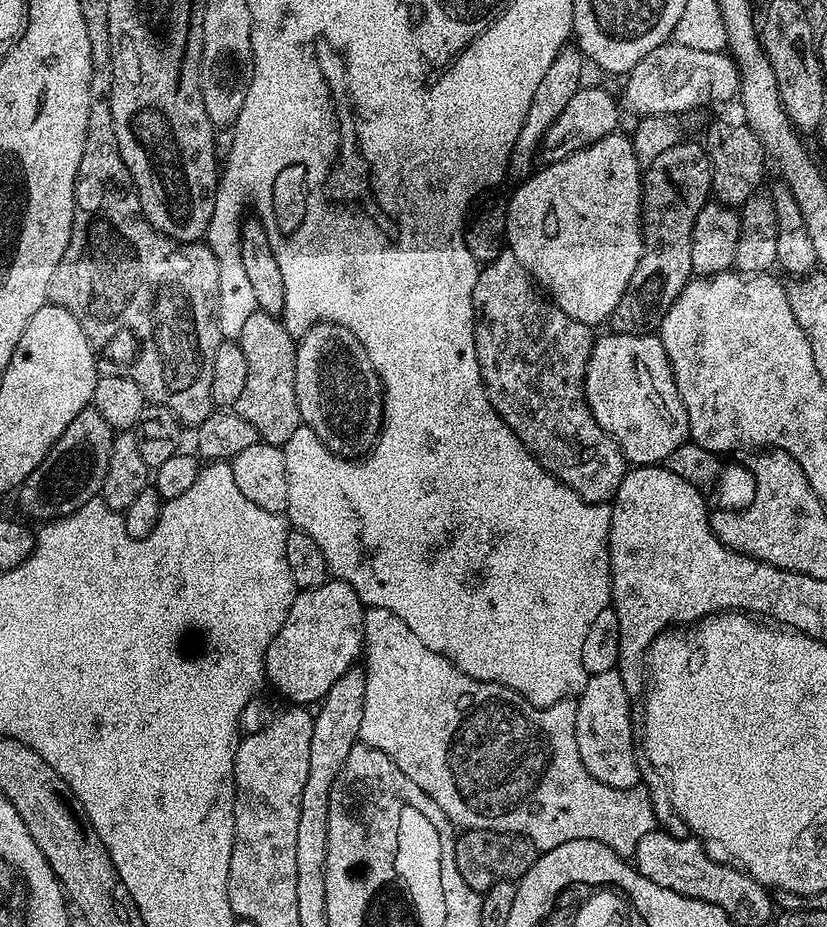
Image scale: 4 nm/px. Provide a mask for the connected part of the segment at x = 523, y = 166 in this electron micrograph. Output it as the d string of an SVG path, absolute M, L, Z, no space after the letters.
M566 43L560 48L554 61L550 64L546 75L538 82L538 87L534 90L533 101L526 112L526 118L523 120L522 128L519 130L518 138L512 147L512 153L509 156L509 173L519 178L527 177L533 169L540 143L544 139L546 130L553 124L554 119L562 114L562 110L566 108L566 103L570 102L580 88L580 76L582 74L582 62L584 63L583 53L577 45Z

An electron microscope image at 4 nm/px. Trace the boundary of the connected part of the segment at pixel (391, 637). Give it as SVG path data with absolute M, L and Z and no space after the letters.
M365 607L364 646L366 660L368 656L368 666L366 665L368 690L365 694L365 708L362 710L359 739L369 744L371 748L385 752L426 795L434 798L434 802L438 802L438 806L446 814L448 821L457 829L532 832L532 836L536 836L540 844L557 844L557 846L562 846L562 842L574 842L575 840L599 840L610 850L614 850L617 855L628 858L635 853L638 842L642 842L642 838L646 838L646 834L650 834L657 827L658 819L652 808L652 797L643 787L613 786L611 783L596 780L588 773L578 754L576 704L572 700L559 700L557 704L551 704L549 708L539 708L505 684L497 684L494 680L476 680L475 677L466 675L452 661L447 660L441 652L435 652L426 647L402 618L385 608Z

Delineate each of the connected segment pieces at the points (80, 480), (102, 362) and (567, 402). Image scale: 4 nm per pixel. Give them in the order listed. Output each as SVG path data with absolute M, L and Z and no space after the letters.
M94 406L83 408L70 422L70 426L58 438L58 442L48 452L48 457L26 478L19 489L20 504L28 516L38 522L51 522L62 516L74 514L82 506L97 499L103 490L110 462L114 430L102 418Z
M96 98L93 99L92 105L88 107L88 129L86 130L86 146L82 150L82 162L78 166L78 174L76 175L76 209L74 210L74 226L72 227L72 237L66 246L66 250L62 254L62 258L58 262L58 266L54 270L54 278L50 278L50 286L48 287L49 301L58 306L62 306L66 310L70 310L70 314L74 314L78 318L78 322L82 326L84 333L88 335L88 340L92 343L93 348L98 350L98 372L100 376L129 376L137 386L143 390L145 397L153 405L160 405L166 407L173 415L177 417L180 423L184 426L199 426L208 416L214 412L214 405L212 403L211 383L214 382L214 358L218 354L218 348L222 341L220 334L220 317L218 315L218 305L220 303L220 271L218 270L218 258L214 258L214 254L208 249L207 243L204 242L181 242L173 240L170 236L165 236L163 232L158 231L150 221L144 216L144 211L140 205L140 196L136 192L136 188L132 184L132 175L126 166L126 162L122 162L122 154L118 150L118 142L114 134L114 126L112 125L112 107L108 105L107 99Z
M507 250L501 251L499 256L485 263L479 269L473 300L484 300L484 304L488 304L488 328L480 328L480 344L476 347L476 353L478 354L478 362L480 363L480 377L484 380L484 387L488 389L488 400L491 402L494 411L508 423L509 430L524 443L525 448L535 456L536 461L551 476L555 476L556 479L562 481L567 488L573 488L589 504L603 504L611 501L615 497L618 486L624 478L626 461L623 452L616 447L616 441L596 425L596 419L593 418L587 403L585 403L583 389L584 375L586 374L586 366L588 365L588 359L592 353L592 345L594 343L594 335L592 336L593 329L587 324L571 320L562 309L545 299L538 291L532 277L529 276L526 269L518 262L518 258L514 258L514 254Z

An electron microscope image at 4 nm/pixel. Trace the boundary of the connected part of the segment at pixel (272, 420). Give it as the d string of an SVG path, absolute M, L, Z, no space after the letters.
M259 310L252 312L243 328L240 345L246 356L248 372L246 386L232 410L252 423L262 433L265 443L283 446L302 424L296 390L300 362L296 360L298 346L295 337L281 319Z

